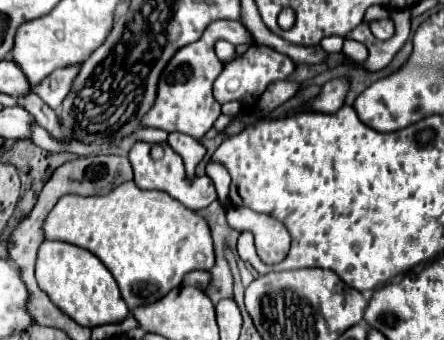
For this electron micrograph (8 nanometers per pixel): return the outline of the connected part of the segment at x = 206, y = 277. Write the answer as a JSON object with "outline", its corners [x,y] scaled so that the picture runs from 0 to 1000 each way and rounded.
{"outline":[[[428,800],[414,818],[414,835],[450,847],[450,853],[464,853],[477,835],[477,812],[473,812],[473,800]]]}

